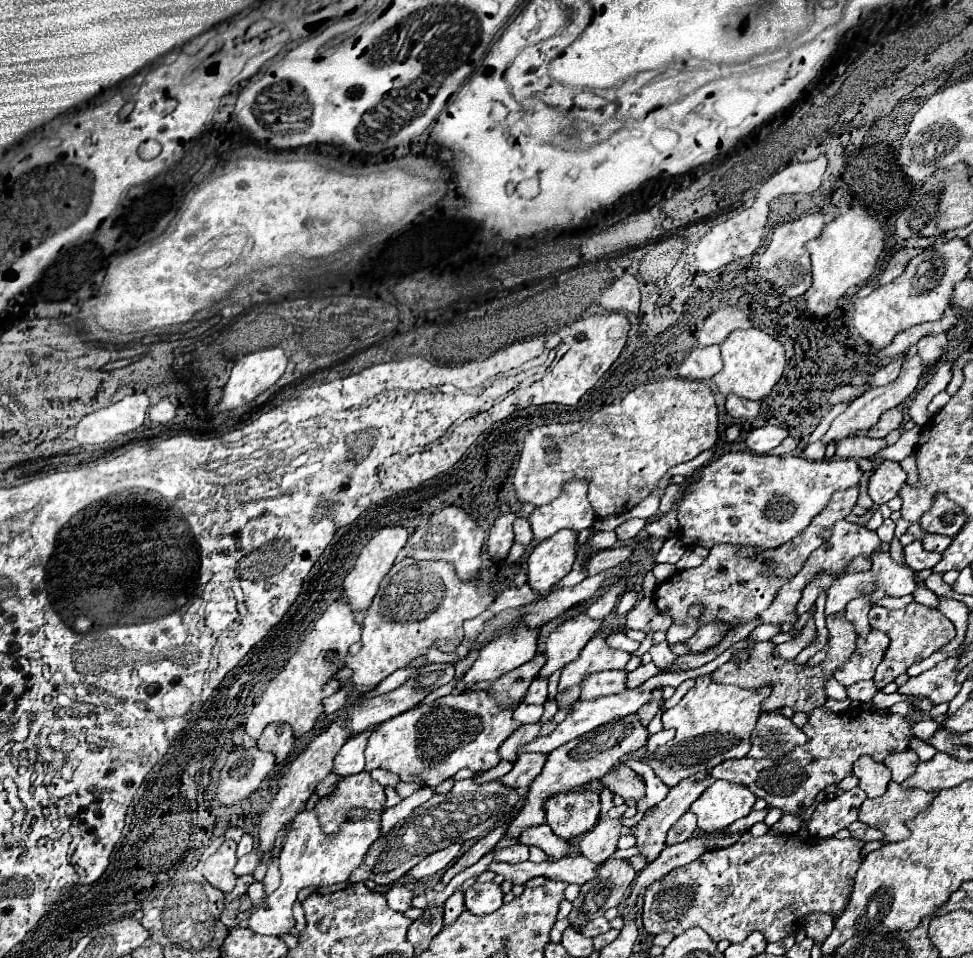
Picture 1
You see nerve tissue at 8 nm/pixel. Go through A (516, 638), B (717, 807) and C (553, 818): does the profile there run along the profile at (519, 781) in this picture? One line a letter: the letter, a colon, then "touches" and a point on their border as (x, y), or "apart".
A: apart
B: apart
C: apart

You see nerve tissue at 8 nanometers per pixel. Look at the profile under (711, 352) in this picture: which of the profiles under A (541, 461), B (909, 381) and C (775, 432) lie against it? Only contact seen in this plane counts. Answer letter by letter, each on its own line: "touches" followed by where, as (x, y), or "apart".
A: touches (687, 379)
B: apart
C: apart

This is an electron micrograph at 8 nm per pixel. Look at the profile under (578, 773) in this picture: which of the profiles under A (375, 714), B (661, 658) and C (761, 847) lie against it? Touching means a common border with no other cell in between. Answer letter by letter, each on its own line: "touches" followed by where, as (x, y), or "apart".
A: apart
B: apart
C: apart

